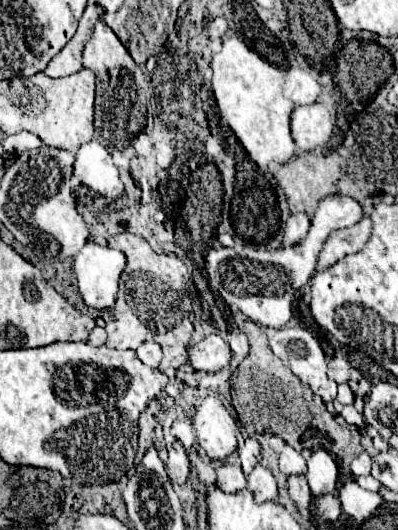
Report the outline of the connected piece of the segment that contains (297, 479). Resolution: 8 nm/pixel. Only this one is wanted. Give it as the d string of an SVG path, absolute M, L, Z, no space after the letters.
M298 474L298 476L288 478L288 492L290 492L290 498L296 502L298 508L308 508L310 506L312 492L310 492L306 476Z

